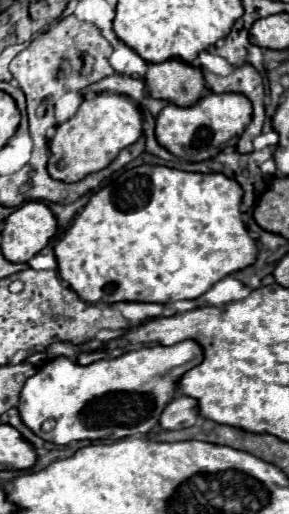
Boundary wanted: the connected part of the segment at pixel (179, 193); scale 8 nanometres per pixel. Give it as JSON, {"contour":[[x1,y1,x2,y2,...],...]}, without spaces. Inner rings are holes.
{"contour":[[148,164,124,170,92,194,64,238,54,246,60,278,66,280,84,302,166,304,198,298,224,276,238,272,256,260,256,242,242,222,240,202,240,184,220,172,202,174]]}

